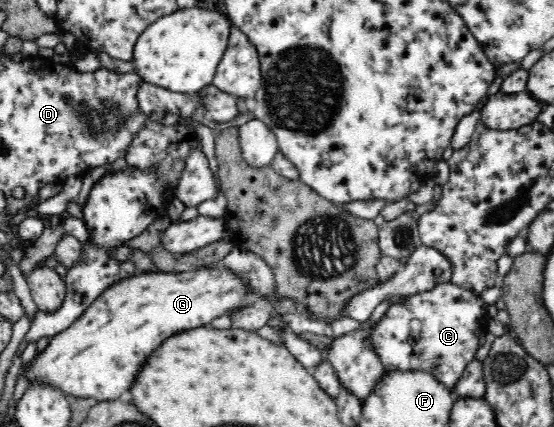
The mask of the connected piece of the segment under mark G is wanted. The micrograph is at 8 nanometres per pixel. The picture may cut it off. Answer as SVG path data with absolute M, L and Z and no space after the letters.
M199 268L197 270L185 271L182 273L172 272L151 272L124 275L124 277L117 282L114 282L95 302L83 312L83 314L65 330L54 334L49 338L49 342L41 352L33 356L33 360L29 360L29 364L25 364L23 369L21 367L21 376L28 382L27 391L34 388L51 389L51 391L61 392L67 394L69 399L75 400L90 400L97 403L105 403L118 400L125 397L125 392L131 388L131 380L135 380L135 368L139 368L139 360L143 360L143 356L147 356L147 352L151 352L151 348L155 348L155 344L161 344L167 336L171 336L171 332L183 330L183 328L197 328L199 324L209 324L214 318L225 315L229 310L240 306L240 301L248 294L247 284L227 269L213 270L210 268Z

